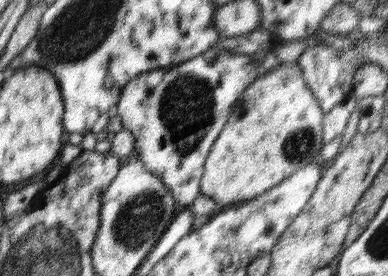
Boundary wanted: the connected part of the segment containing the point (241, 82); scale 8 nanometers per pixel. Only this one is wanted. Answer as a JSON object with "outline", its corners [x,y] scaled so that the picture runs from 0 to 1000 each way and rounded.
{"outline":[[[546,167],[518,199],[425,257],[415,301],[394,322],[379,322],[379,261],[361,264],[312,326],[309,362],[299,373],[302,409],[314,460],[330,467],[348,496],[345,551],[379,620],[436,681],[454,736],[487,750],[515,699],[515,649],[523,634],[526,591],[544,529],[554,518],[575,457],[598,406],[598,377],[647,308],[673,264],[673,239],[657,232],[642,192],[595,192],[582,178]]]}

